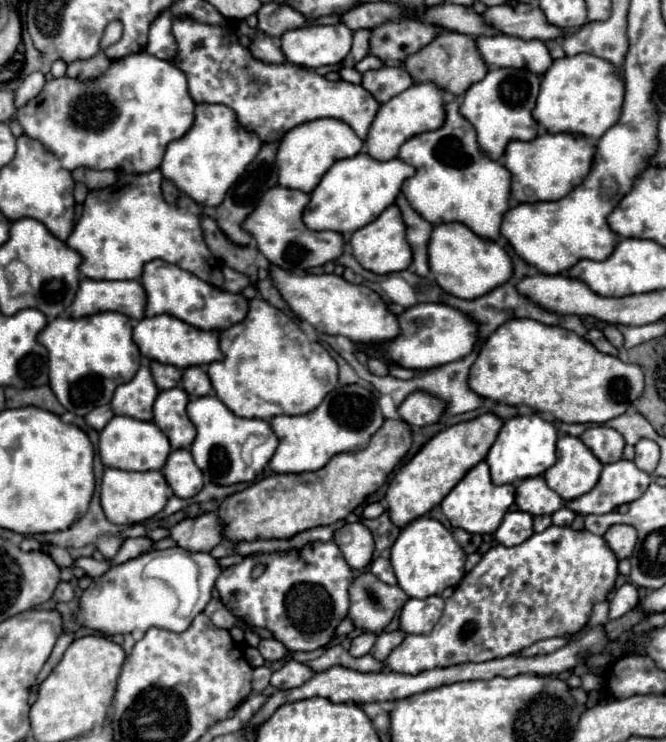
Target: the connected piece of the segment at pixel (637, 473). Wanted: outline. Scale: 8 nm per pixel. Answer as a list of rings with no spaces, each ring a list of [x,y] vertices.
[[[620,459],[616,463],[604,465],[596,487],[582,497],[568,501],[566,507],[580,515],[610,513],[622,503],[632,503],[640,499],[650,481],[650,475],[640,471],[634,461]]]

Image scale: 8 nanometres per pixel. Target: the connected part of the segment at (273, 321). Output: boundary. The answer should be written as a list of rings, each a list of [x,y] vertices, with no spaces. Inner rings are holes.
[[[260,297],[248,301],[248,315],[244,321],[230,325],[220,333],[220,349],[224,353],[224,361],[210,363],[206,371],[216,397],[238,417],[268,421],[276,415],[304,415],[316,409],[316,405],[320,405],[320,401],[338,385],[338,363],[330,357],[330,353],[320,343],[308,343],[302,329],[286,313]]]

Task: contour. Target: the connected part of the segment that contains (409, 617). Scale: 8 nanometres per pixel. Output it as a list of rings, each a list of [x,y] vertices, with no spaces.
[[[442,597],[408,599],[400,611],[400,631],[404,633],[430,633],[444,611]]]

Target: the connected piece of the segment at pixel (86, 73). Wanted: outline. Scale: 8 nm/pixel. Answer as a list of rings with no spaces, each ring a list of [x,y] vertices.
[[[98,53],[96,57],[90,57],[88,61],[72,61],[68,65],[66,75],[80,77],[80,79],[94,79],[94,77],[102,75],[108,69],[108,65],[110,65],[108,57],[104,57],[104,53]]]

